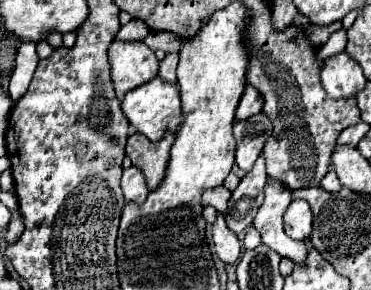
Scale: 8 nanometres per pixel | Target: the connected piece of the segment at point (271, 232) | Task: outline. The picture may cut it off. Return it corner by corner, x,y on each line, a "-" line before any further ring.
268,179
264,185
264,203
256,213
254,227
260,231
264,245
282,257
290,257
292,261
302,263
306,259
304,243
290,239
282,229
282,215
290,201
290,189
284,187
284,183

